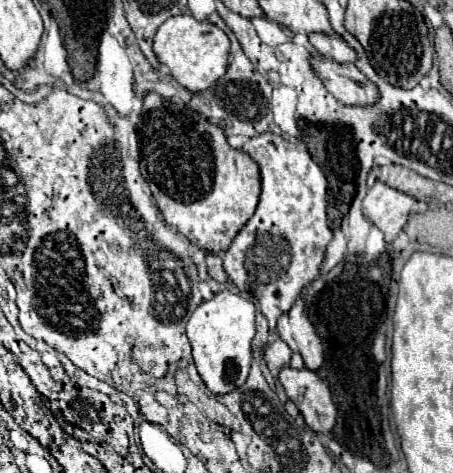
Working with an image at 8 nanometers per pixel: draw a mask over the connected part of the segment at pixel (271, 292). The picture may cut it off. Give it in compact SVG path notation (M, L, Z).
M259 134L249 138L243 150L259 164L261 170L261 198L255 214L239 230L231 248L223 252L223 266L229 276L241 290L243 288L261 288L259 306L263 316L269 322L269 330L275 330L275 324L281 314L297 302L305 286L309 286L317 276L325 258L327 244L333 238L333 230L327 224L327 180L323 170L313 162L307 148L287 142L275 134Z

